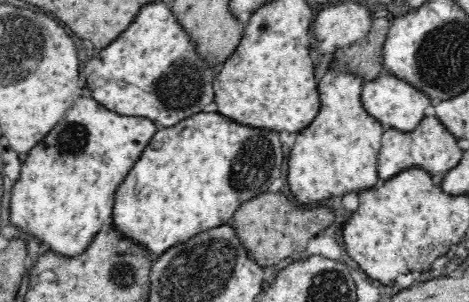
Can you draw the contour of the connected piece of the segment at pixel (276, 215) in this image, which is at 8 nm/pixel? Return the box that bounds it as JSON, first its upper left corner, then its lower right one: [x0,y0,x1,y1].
[231,191,335,269]

